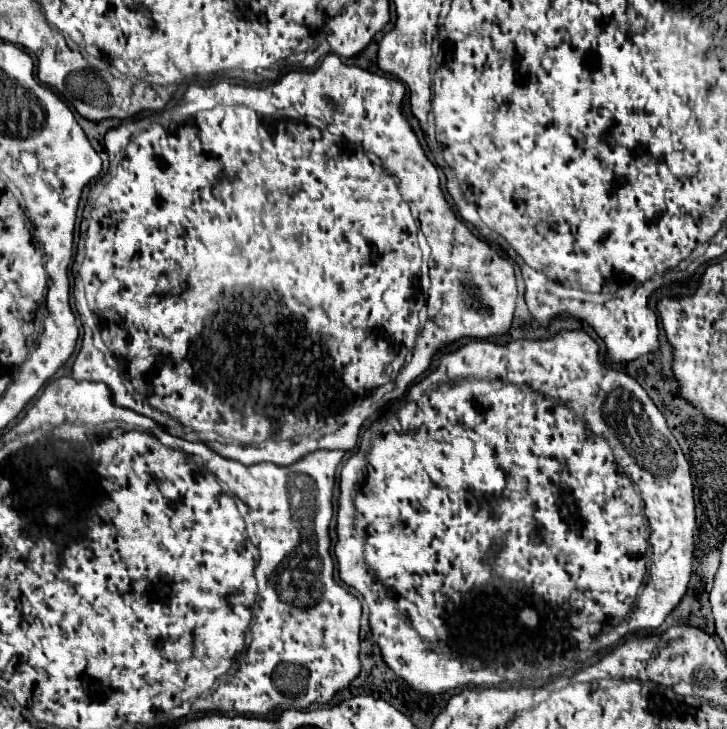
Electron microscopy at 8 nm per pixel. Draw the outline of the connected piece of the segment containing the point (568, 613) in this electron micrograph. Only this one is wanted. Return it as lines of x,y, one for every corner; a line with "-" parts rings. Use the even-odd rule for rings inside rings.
562,330
554,338
548,338
548,340
536,340
536,342
516,340
516,342
508,342
506,346
492,344
492,341
489,340
472,340
458,350
454,350
450,354
444,354
440,358
438,370
432,372
430,376
426,376
424,380
420,380
418,384
414,384
410,392
406,394
406,398
402,398
402,400
394,402
390,408
386,408
382,412
382,416
372,422
370,430
366,431
361,438
359,452
352,456
346,462
346,466
342,468
340,498
338,498
338,524
336,524
338,542
336,542
334,554
336,554
336,560
338,560
340,578
364,596
364,602
368,606
369,615
372,618
370,624
378,624
378,620
382,620
382,632
372,632
372,634
374,634
374,638
376,638
376,642
382,650
384,662
400,678
404,678
414,690
418,690
422,694
440,694
440,692
456,688
456,686
480,686
480,684
490,686
490,684
498,684
498,680
514,682
514,680
534,680
534,678
556,676
556,674
564,672
568,666
576,666
578,662
584,662
588,658
586,650
590,650
590,646
602,634
608,634
608,636
616,634
614,638
618,642
622,636
626,636
626,632
632,634
638,628
656,630
666,620
666,616
678,606
678,602
686,594
686,586
688,586
688,580
690,580
690,574
692,574
692,558
694,558
696,512
694,512
694,492
692,492
690,466
688,466
676,438
668,430
664,416
654,406
654,402
648,398
646,390
634,378
630,378
628,374
614,372
610,366
604,366
600,356
598,356
598,344
586,332
583,330
-
374,464
382,464
382,468
388,470
388,486
384,486
384,482
382,482
382,488
380,488
380,478
374,478
374,470
378,468

